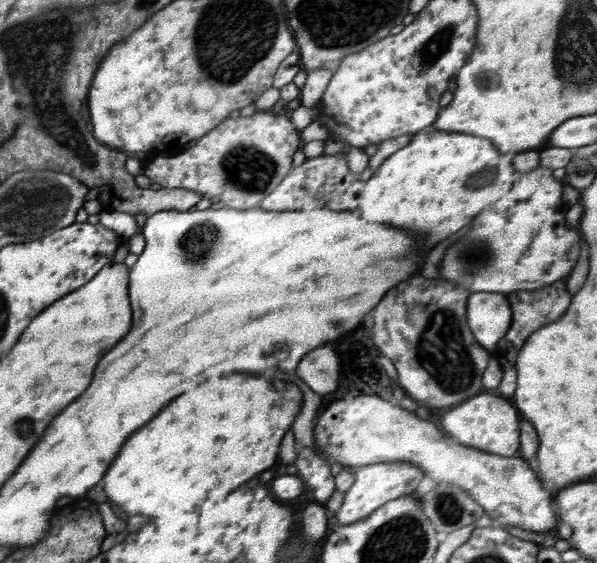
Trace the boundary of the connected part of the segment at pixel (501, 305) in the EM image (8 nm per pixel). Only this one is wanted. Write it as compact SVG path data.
M489 291L471 293L467 302L467 321L475 339L491 350L507 333L512 313L506 295Z

